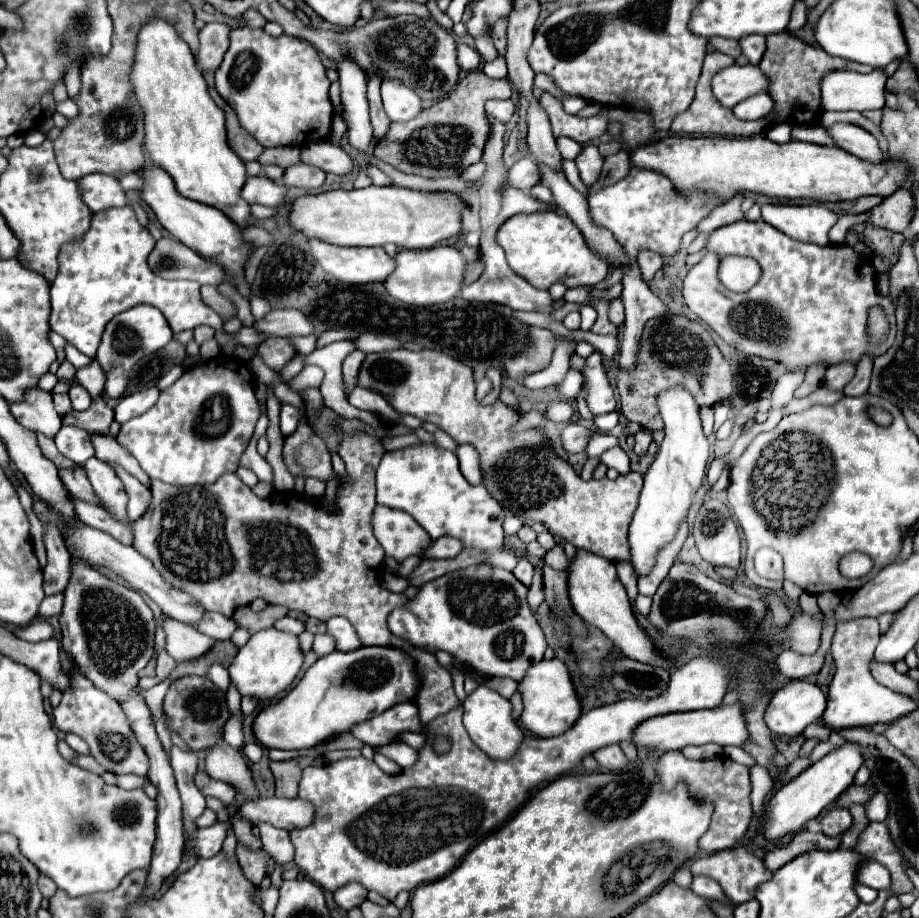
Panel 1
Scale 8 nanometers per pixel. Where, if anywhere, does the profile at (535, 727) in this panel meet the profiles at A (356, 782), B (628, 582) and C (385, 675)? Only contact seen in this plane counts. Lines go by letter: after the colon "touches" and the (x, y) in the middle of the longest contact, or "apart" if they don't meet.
A: touches (555, 735)
B: apart
C: apart

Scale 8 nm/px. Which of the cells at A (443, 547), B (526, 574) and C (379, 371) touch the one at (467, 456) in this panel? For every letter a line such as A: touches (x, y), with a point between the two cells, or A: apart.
A: apart
B: apart
C: touches (479, 457)

